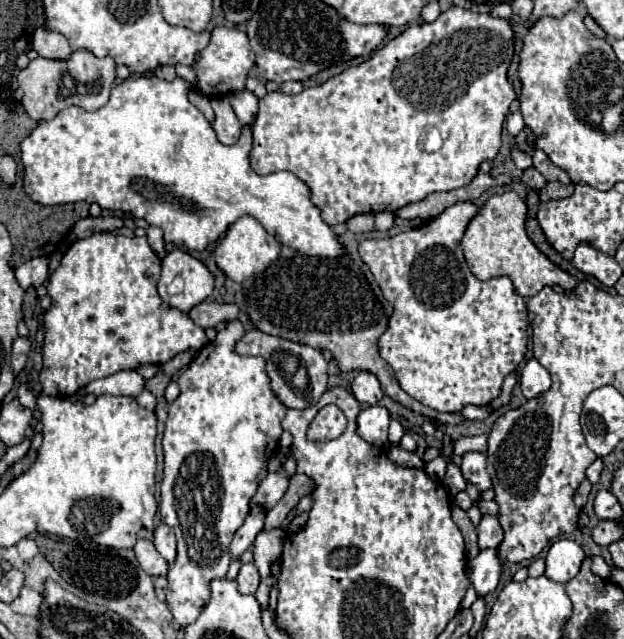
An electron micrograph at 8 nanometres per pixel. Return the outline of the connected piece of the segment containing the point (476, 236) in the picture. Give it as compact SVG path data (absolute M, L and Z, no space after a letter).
M508 190L502 194L494 194L486 200L486 204L478 210L478 214L470 220L464 238L462 250L464 258L472 270L472 274L480 280L490 280L494 276L508 276L514 282L514 288L520 296L530 298L536 296L544 286L562 286L564 290L576 288L576 278L552 264L528 238L524 230L526 222L526 204L524 200Z

